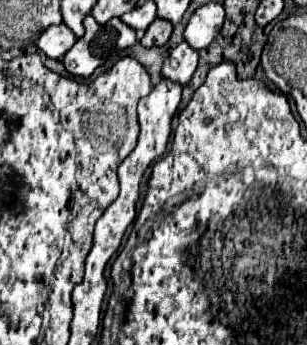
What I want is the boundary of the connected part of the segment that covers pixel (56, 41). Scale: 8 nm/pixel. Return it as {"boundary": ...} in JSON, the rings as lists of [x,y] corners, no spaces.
{"boundary":[[[59,24],[59,26],[49,26],[37,46],[49,56],[49,58],[61,58],[65,56],[65,52],[77,42],[77,38],[73,36],[73,30],[69,30],[69,26],[65,24]]]}

